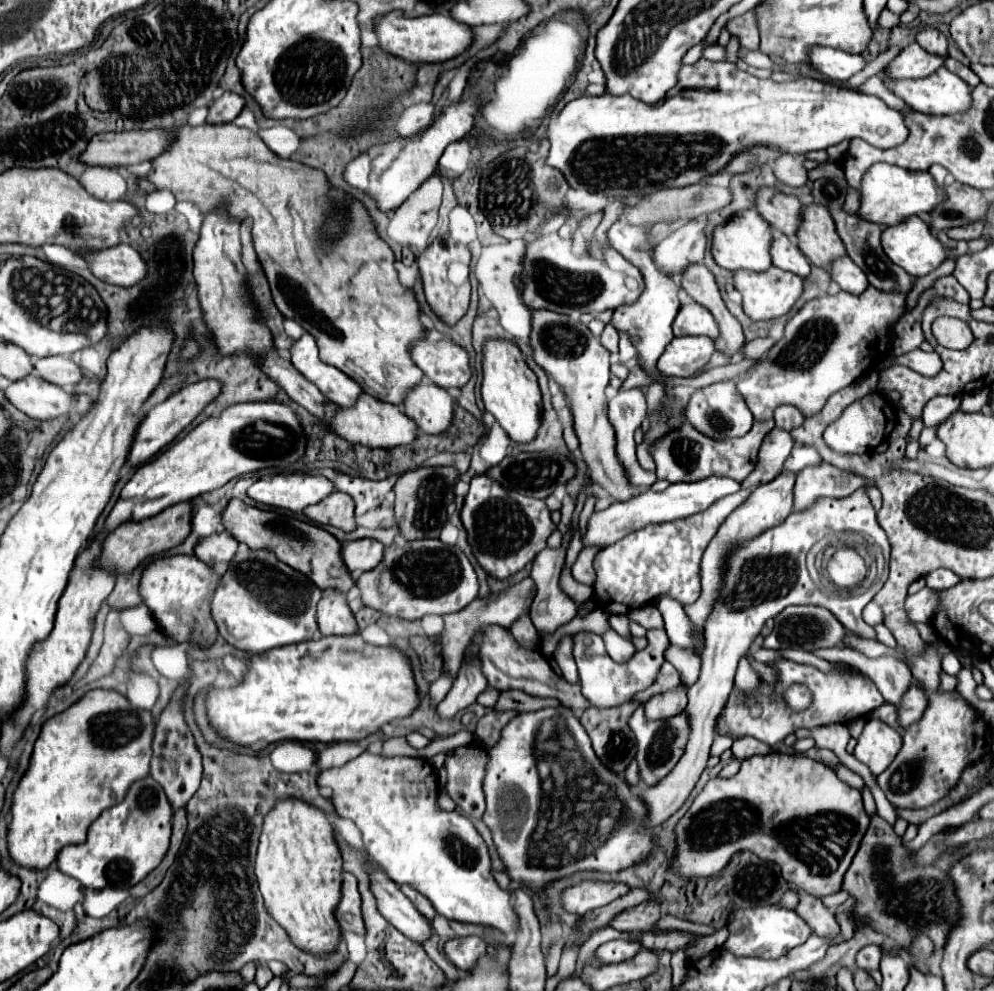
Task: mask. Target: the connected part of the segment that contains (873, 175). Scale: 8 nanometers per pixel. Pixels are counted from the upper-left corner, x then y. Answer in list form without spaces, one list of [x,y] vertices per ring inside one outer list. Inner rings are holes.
[[[876,163],[872,165],[860,185],[860,207],[858,215],[864,221],[874,221],[880,225],[896,225],[902,219],[918,213],[928,213],[934,209],[940,201],[944,201],[944,189],[934,183],[930,173],[926,171],[906,171],[888,163]]]

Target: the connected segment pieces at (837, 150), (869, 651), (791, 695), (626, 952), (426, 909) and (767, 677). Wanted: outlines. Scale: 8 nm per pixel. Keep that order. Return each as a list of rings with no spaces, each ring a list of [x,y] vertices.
[[[844,140],[842,141],[842,143],[827,148],[826,150],[828,153],[827,162],[833,163],[845,157],[848,151],[849,144],[850,140]]]
[[[848,633],[844,639],[844,645],[858,649],[860,653],[864,653],[866,657],[882,657],[882,655],[890,655],[890,649],[886,645],[882,645],[880,641],[868,641],[862,637],[856,637],[854,633]]]
[[[792,685],[786,693],[784,693],[784,697],[786,697],[786,703],[792,707],[792,709],[804,709],[808,703],[810,703],[810,691],[806,689],[806,687],[802,687],[802,685]]]
[[[608,941],[596,949],[596,955],[602,965],[628,961],[640,951],[640,943],[628,943],[628,941]]]
[[[408,885],[402,887],[402,893],[404,893],[412,903],[414,903],[414,907],[416,907],[416,909],[418,909],[418,911],[428,919],[428,921],[434,919],[434,915],[436,915],[436,913],[434,913],[434,907],[430,905],[430,901],[428,901],[424,895],[416,893],[416,891],[414,891],[412,887],[408,887]]]
[[[752,661],[752,667],[756,669],[756,673],[762,675],[762,679],[764,679],[766,683],[774,685],[774,681],[776,681],[776,673],[774,673],[770,667],[766,667],[764,663],[758,663],[758,661]]]

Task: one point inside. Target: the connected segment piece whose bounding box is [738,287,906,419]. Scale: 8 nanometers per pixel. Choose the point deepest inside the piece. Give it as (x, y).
(828, 344)

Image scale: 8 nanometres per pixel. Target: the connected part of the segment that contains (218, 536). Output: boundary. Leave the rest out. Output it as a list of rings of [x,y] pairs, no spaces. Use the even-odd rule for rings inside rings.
[[[226,531],[202,537],[194,547],[194,555],[210,567],[220,561],[224,561],[224,563],[232,561],[236,551],[238,551],[238,541]]]

